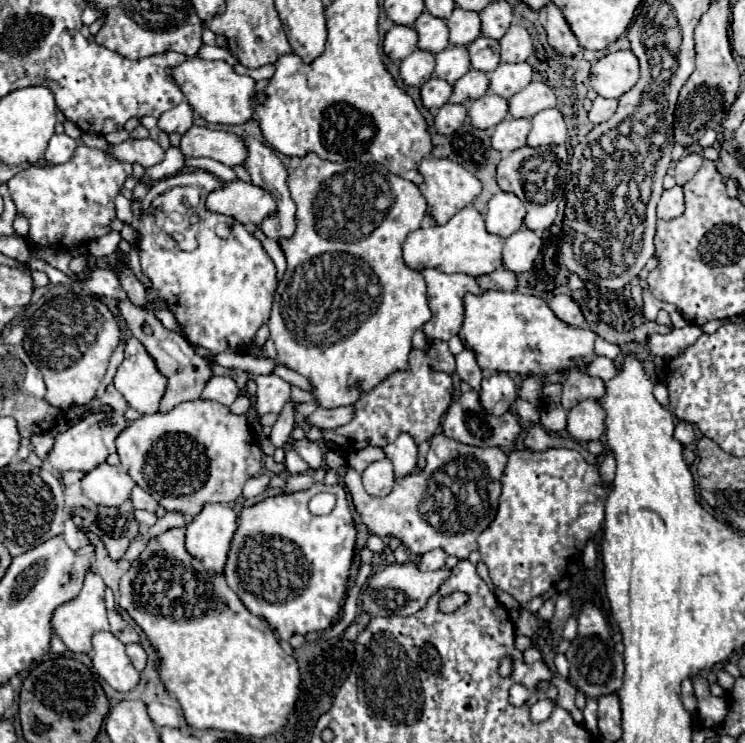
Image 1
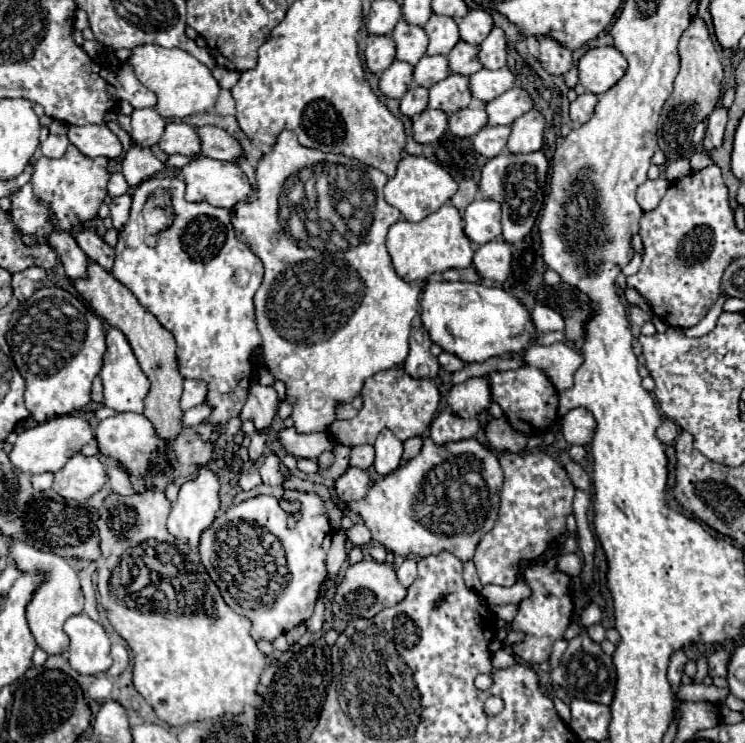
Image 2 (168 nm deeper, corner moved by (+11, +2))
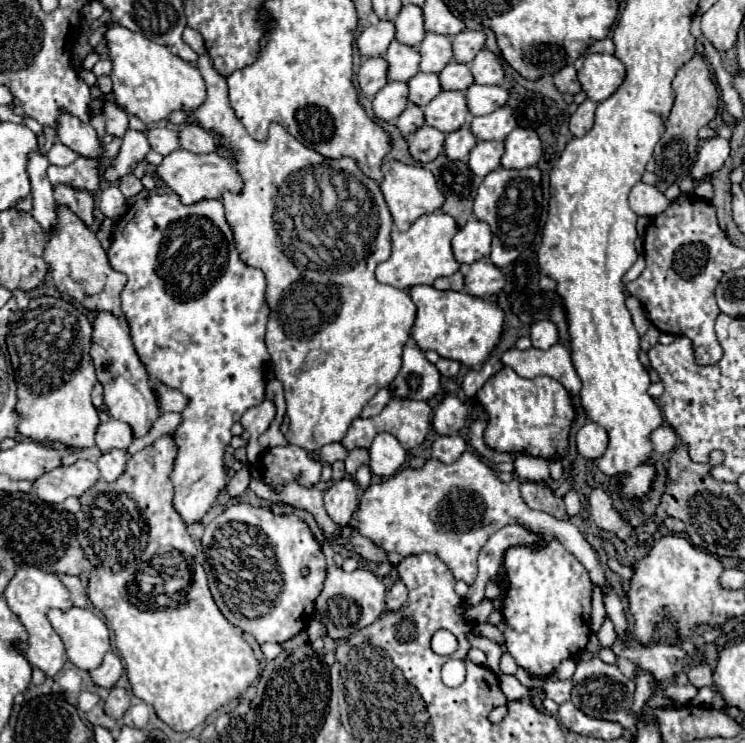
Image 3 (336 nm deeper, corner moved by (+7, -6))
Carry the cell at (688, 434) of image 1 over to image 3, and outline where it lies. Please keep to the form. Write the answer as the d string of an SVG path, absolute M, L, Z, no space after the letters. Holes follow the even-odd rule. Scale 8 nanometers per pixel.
M661 425L657 431L653 431L651 443L655 453L669 453L677 443L677 433L669 425Z

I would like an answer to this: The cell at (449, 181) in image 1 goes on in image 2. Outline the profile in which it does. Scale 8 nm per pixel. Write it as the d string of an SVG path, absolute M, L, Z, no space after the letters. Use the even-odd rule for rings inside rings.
M405 155L397 163L397 173L393 179L387 181L385 185L385 201L399 209L403 219L407 221L421 221L429 213L437 211L441 205L445 205L457 191L457 183L453 177L443 171L437 163L429 161L427 157L415 157L415 155Z

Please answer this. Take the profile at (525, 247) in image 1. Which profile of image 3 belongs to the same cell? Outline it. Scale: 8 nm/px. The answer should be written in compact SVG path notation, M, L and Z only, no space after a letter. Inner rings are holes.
M479 259L471 265L471 271L465 277L465 287L475 297L489 297L501 291L505 285L505 273L493 265L489 259Z

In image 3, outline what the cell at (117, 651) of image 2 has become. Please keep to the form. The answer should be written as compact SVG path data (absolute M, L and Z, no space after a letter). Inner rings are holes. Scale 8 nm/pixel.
M107 653L105 659L103 659L103 665L91 671L91 679L95 681L95 685L111 689L119 681L121 673L123 673L121 657L115 655L115 653Z

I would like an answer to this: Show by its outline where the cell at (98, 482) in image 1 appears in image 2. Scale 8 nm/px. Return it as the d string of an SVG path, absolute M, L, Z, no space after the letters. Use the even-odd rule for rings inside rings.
M81 453L73 455L61 467L59 471L53 473L53 489L57 495L63 499L75 499L75 501L85 501L91 495L95 495L107 481L107 471L105 465L99 457L85 457Z

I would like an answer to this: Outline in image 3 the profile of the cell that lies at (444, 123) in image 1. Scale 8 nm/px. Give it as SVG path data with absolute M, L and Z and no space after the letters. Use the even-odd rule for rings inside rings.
M423 125L409 137L409 153L413 155L415 161L429 163L439 153L443 153L443 143L445 143L443 131L437 131L431 125Z

